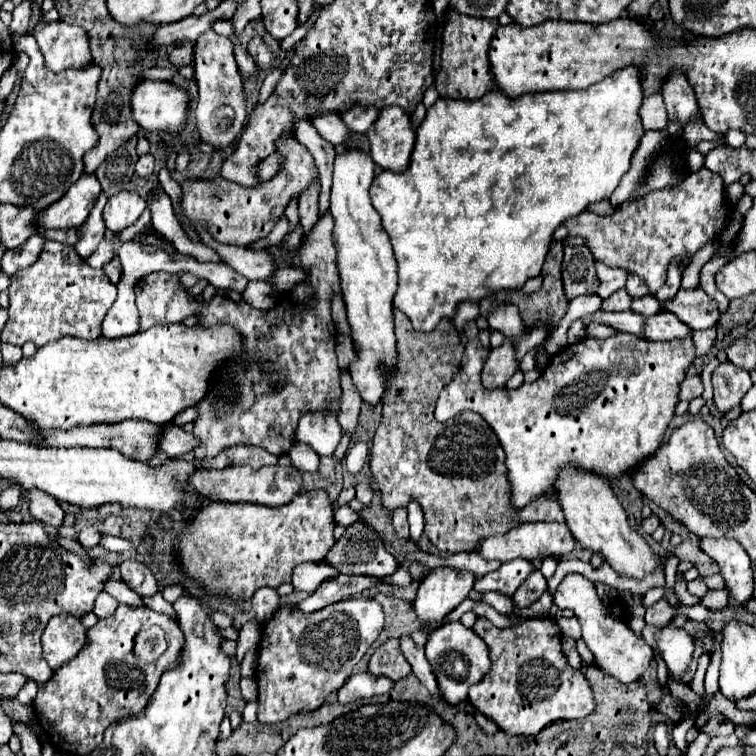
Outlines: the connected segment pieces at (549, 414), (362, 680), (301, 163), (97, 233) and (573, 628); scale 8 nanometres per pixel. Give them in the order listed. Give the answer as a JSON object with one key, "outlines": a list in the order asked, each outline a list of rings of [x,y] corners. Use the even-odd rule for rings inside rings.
{"outlines":[[[[618,332],[608,340],[584,338],[578,344],[566,346],[566,350],[552,356],[542,376],[532,384],[522,384],[516,390],[488,390],[480,384],[480,362],[486,360],[488,354],[490,352],[478,340],[470,340],[466,344],[462,368],[458,376],[454,376],[454,380],[446,388],[442,388],[434,414],[438,422],[446,422],[448,418],[452,418],[454,410],[456,414],[458,410],[472,410],[490,424],[506,452],[512,504],[518,508],[538,500],[540,496],[550,494],[560,468],[570,462],[576,462],[584,470],[610,480],[622,478],[626,472],[630,472],[630,468],[636,468],[658,448],[658,444],[662,444],[666,426],[670,424],[674,408],[678,404],[678,384],[686,378],[688,368],[696,360],[693,333],[688,334],[685,339],[654,342],[642,340],[634,334]],[[626,348],[632,352],[632,356],[626,356]]],[[[358,672],[352,674],[346,684],[338,690],[338,702],[340,704],[350,704],[356,700],[370,700],[372,696],[386,694],[394,682],[386,676],[372,676],[370,672]]],[[[286,136],[278,142],[278,152],[284,156],[282,170],[268,182],[256,188],[244,188],[224,178],[216,180],[198,180],[198,182],[184,182],[182,184],[182,208],[190,220],[202,224],[214,240],[222,244],[236,244],[236,246],[250,246],[260,238],[266,238],[274,224],[284,216],[286,206],[290,200],[298,200],[300,194],[318,180],[318,168],[314,158],[306,150],[306,146],[298,144],[294,136]]],[[[102,194],[98,198],[98,202],[94,204],[88,220],[80,226],[80,240],[76,244],[76,252],[82,258],[88,258],[96,250],[96,246],[102,242],[102,238],[104,238],[106,226],[104,226],[104,220],[102,220],[102,210],[104,210],[106,200],[108,200],[106,194]]],[[[575,616],[572,618],[560,617],[556,620],[556,623],[564,636],[571,637],[574,640],[578,640],[582,637],[580,622],[578,622]]]]}

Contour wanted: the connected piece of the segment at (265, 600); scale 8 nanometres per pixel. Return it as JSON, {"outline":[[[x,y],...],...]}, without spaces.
{"outline":[[[258,588],[252,596],[252,604],[256,610],[258,624],[266,624],[280,606],[280,594],[274,588]]]}

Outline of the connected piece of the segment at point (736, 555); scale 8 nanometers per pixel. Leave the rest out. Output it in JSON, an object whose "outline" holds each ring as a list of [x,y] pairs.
{"outline":[[[700,538],[700,550],[710,556],[724,578],[728,590],[728,606],[742,608],[754,590],[752,564],[746,550],[732,538]]]}

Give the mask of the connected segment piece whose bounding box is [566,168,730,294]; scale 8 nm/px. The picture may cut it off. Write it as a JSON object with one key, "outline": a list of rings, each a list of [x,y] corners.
{"outline":[[[700,168],[698,172],[688,174],[674,188],[654,190],[640,200],[624,202],[622,206],[616,208],[616,212],[612,216],[598,216],[594,212],[584,210],[576,218],[568,218],[566,228],[568,228],[570,236],[584,236],[588,240],[588,248],[596,260],[608,264],[610,268],[622,268],[630,274],[638,274],[648,284],[650,294],[654,294],[666,280],[666,270],[668,270],[670,260],[676,254],[686,254],[688,258],[692,258],[692,254],[698,252],[706,242],[714,240],[724,230],[728,212],[730,212],[730,204],[724,196],[722,178],[714,176],[714,172],[710,172],[706,168]]]}

